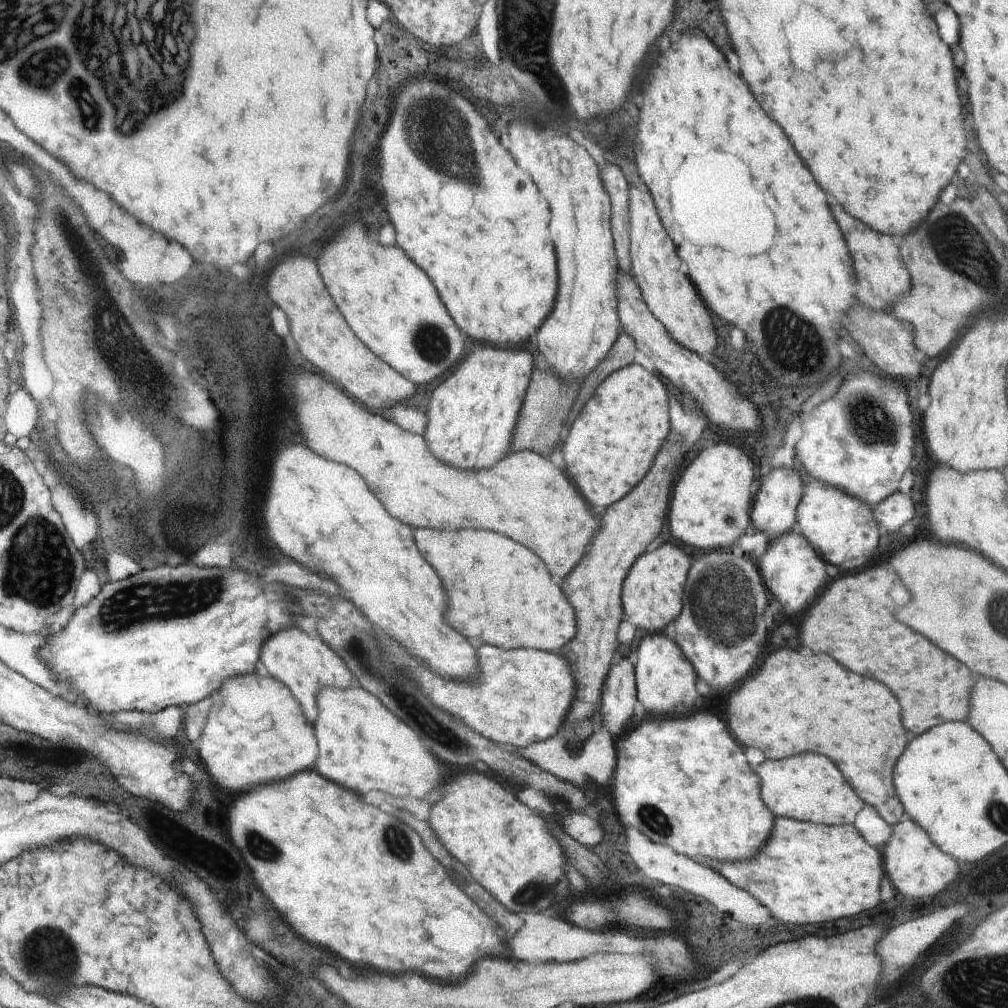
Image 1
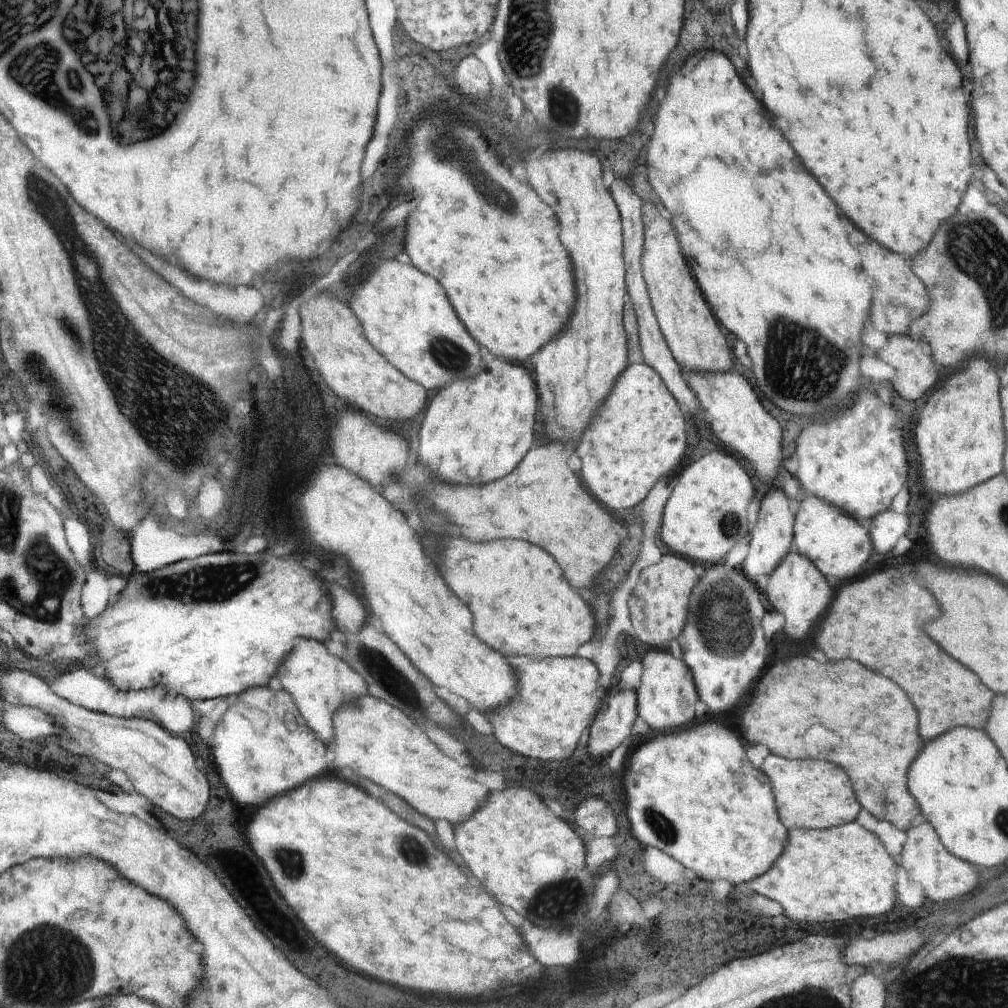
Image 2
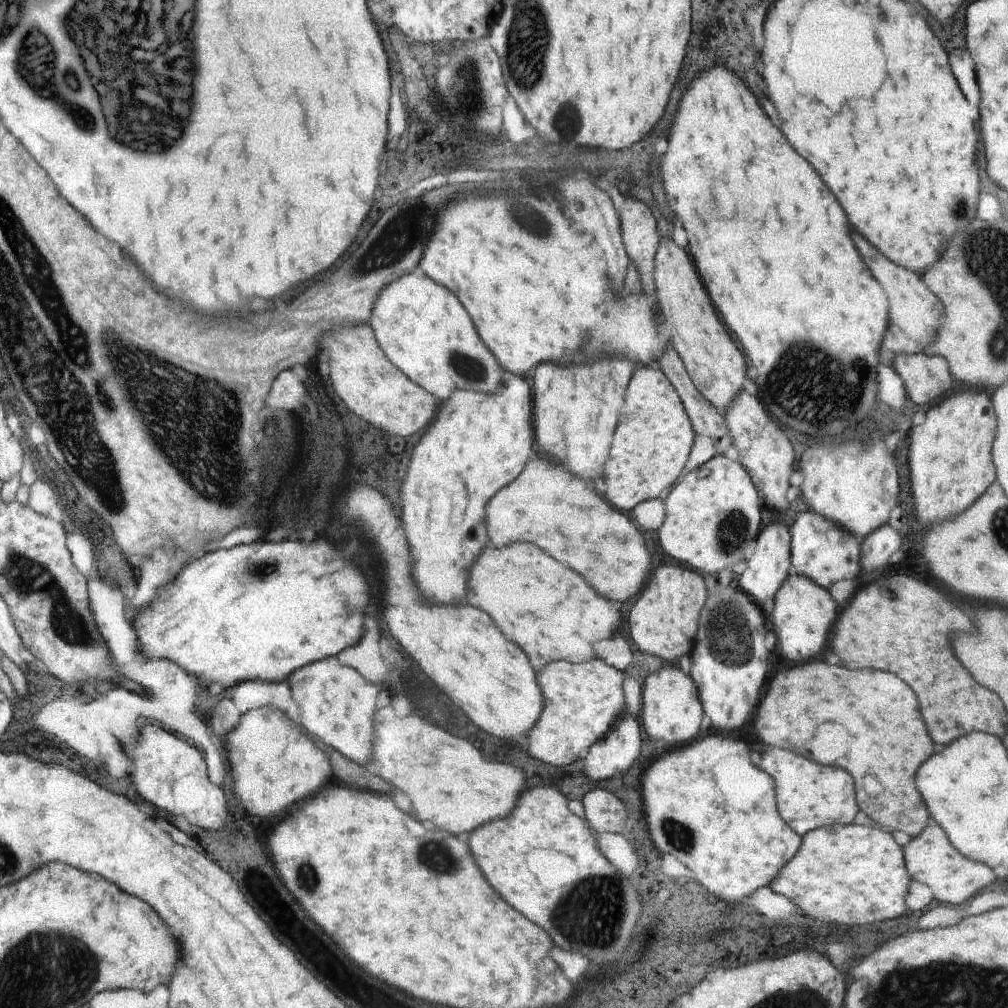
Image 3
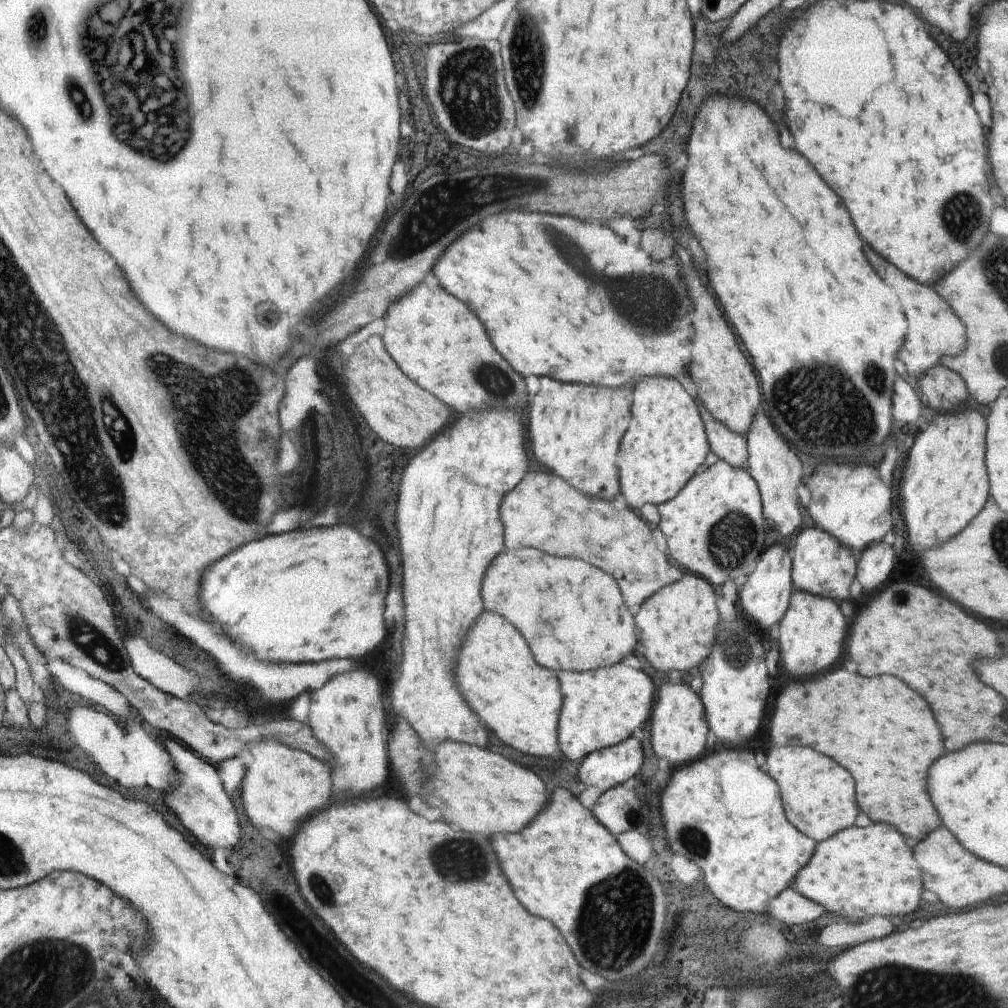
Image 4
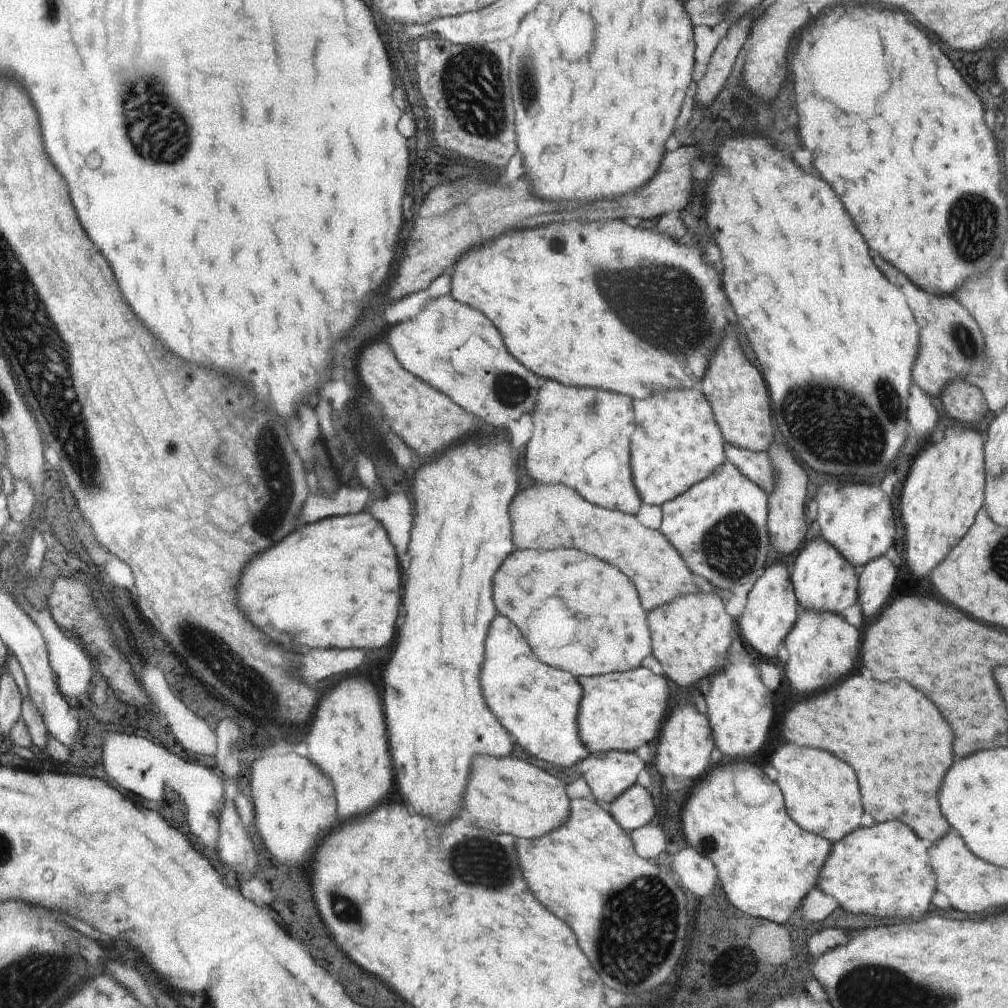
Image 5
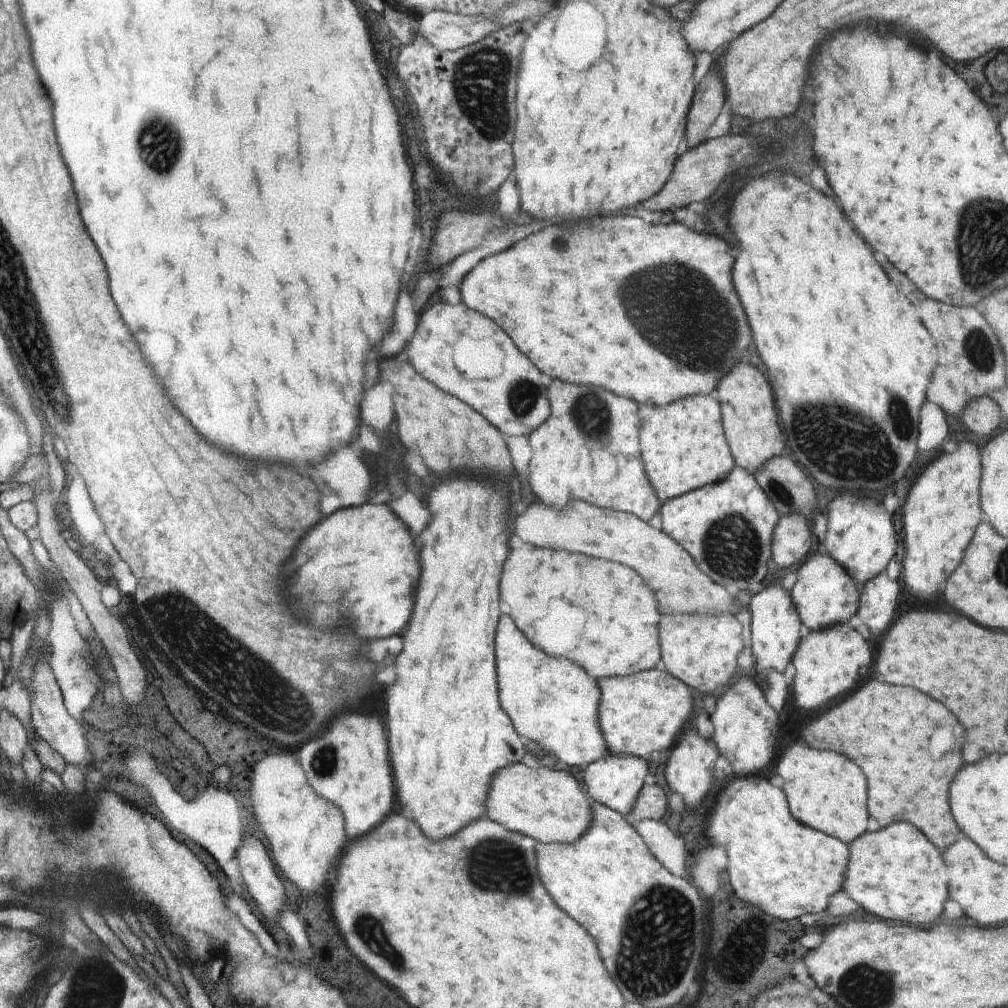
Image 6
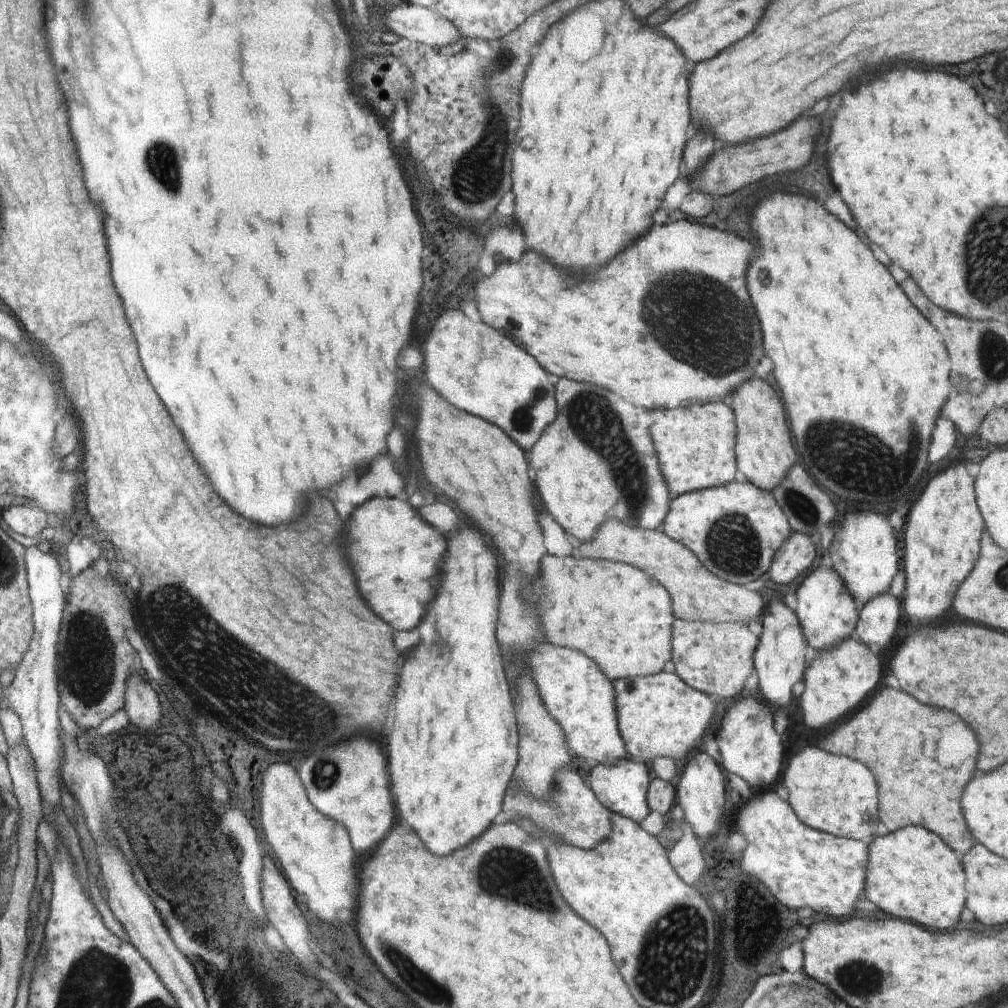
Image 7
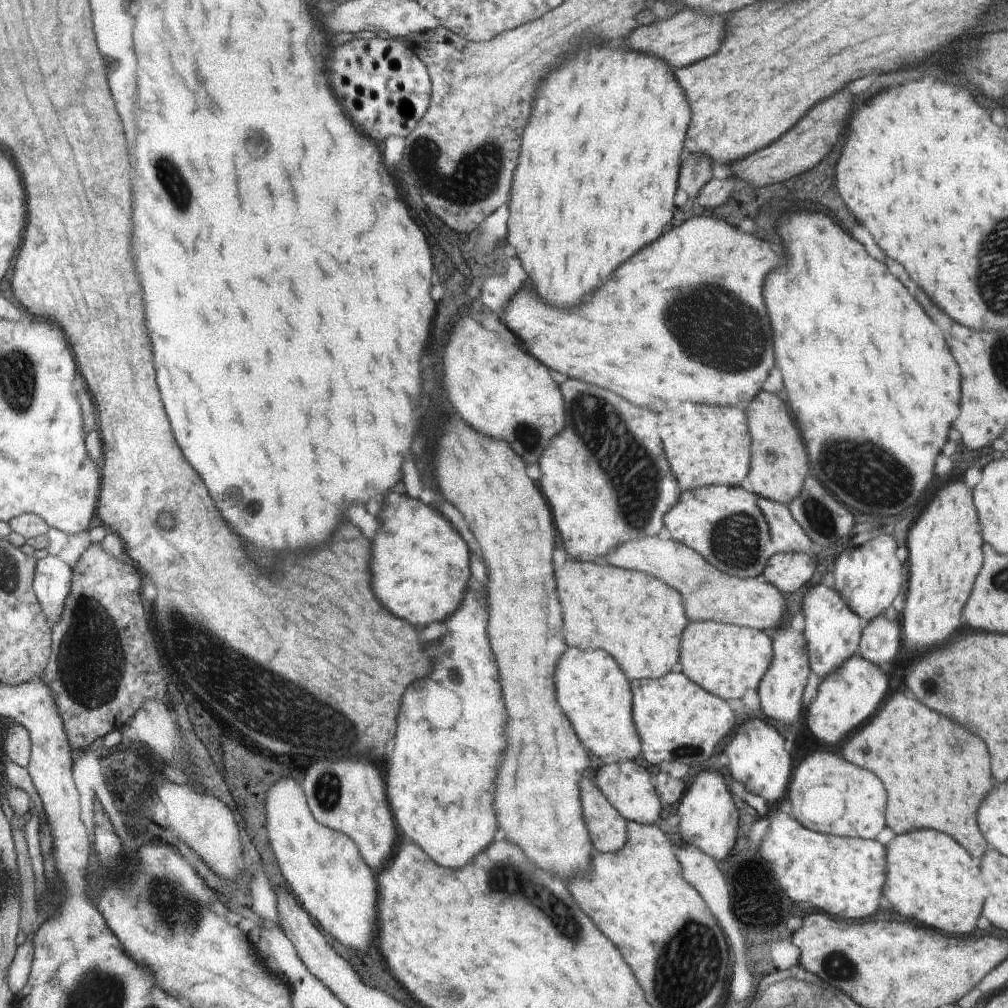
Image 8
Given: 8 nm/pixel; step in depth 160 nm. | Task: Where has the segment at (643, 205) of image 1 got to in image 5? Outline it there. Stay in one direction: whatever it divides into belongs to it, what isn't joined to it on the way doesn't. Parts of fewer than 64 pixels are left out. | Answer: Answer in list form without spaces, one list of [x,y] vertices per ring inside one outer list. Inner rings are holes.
[[[732,333],[726,334],[724,342],[720,342],[715,353],[711,354],[706,376],[702,378],[701,390],[711,403],[715,421],[722,428],[727,443],[746,450],[765,451],[774,441],[774,428],[770,418],[771,398],[768,398],[766,384],[758,368],[748,362]]]

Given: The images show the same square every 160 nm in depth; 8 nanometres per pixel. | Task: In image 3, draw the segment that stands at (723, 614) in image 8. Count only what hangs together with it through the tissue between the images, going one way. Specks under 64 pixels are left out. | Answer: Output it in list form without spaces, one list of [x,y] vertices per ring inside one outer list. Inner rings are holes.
[[[538,454],[527,462],[526,468],[514,481],[491,498],[484,513],[490,544],[494,544],[496,548],[502,548],[502,544],[506,546],[516,540],[532,542],[542,550],[548,550],[552,558],[560,558],[560,562],[572,566],[572,570],[576,570],[578,574],[584,574],[584,578],[596,590],[600,590],[600,594],[620,602],[636,598],[636,592],[644,586],[650,572],[650,556],[642,542],[642,534],[632,521],[622,512],[618,512],[616,507],[610,506],[606,500],[596,496],[596,492],[592,492],[592,488],[586,486],[578,475],[566,472],[562,464],[539,457]]]

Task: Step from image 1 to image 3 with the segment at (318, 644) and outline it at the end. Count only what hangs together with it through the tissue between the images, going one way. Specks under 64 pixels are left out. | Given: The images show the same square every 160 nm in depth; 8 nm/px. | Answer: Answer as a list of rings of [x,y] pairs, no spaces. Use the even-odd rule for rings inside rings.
[[[326,657],[301,666],[287,681],[291,684],[294,704],[301,710],[300,724],[325,745],[356,764],[366,766],[375,738],[378,688],[368,684],[352,667],[341,665],[336,657]]]

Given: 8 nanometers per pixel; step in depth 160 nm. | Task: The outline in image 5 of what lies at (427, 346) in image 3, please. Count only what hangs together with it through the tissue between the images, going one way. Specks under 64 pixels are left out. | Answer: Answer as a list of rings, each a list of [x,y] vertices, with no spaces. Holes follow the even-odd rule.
[[[451,295],[430,299],[415,317],[392,325],[387,342],[395,351],[398,362],[410,374],[435,387],[436,390],[443,391],[458,406],[463,407],[477,419],[482,418],[484,422],[492,424],[498,430],[506,429],[510,420],[518,420],[526,413],[532,414],[538,402],[538,377],[508,352],[495,323],[483,311],[465,305],[453,299]]]

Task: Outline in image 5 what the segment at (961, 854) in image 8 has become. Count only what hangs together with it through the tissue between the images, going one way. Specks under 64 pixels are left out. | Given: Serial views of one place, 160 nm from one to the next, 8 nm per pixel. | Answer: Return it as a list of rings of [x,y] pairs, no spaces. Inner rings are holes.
[[[884,821],[881,823],[874,823],[869,827],[862,827],[854,829],[851,833],[848,833],[842,840],[834,843],[834,848],[830,852],[824,864],[823,868],[819,872],[818,888],[828,896],[834,897],[839,904],[839,910],[844,909],[846,912],[860,913],[860,914],[874,914],[874,916],[882,916],[882,918],[918,918],[920,912],[926,912],[928,906],[930,906],[931,896],[936,893],[935,890],[935,876],[930,864],[928,856],[928,846],[922,842],[918,835],[911,829],[910,826],[906,826],[900,821]]]

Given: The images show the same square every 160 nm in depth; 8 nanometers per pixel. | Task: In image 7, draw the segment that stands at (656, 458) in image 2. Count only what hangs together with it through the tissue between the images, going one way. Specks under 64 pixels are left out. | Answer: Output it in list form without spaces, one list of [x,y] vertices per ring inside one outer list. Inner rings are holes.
[[[726,400],[710,401],[692,406],[680,406],[676,410],[646,410],[652,424],[652,442],[656,442],[656,454],[660,460],[660,470],[663,471],[667,485],[670,487],[671,498],[681,494],[702,489],[711,489],[730,484],[738,479],[738,455],[735,451],[736,435],[735,413]]]

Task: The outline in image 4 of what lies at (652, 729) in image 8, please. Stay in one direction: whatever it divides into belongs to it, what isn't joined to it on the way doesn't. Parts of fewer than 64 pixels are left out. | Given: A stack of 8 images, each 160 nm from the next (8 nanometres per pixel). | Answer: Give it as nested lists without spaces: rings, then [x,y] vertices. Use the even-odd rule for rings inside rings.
[[[616,663],[581,673],[565,670],[556,673],[563,693],[558,738],[564,758],[580,761],[587,754],[626,741],[644,720],[650,720],[654,684],[644,672]]]

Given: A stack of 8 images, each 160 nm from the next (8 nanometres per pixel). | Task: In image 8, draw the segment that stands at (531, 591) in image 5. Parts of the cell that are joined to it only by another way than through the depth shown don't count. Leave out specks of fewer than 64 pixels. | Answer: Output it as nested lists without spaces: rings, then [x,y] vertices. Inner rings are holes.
[[[570,560],[556,570],[564,598],[563,637],[568,647],[608,650],[629,681],[666,676],[679,661],[680,636],[689,623],[680,592],[642,571]]]

